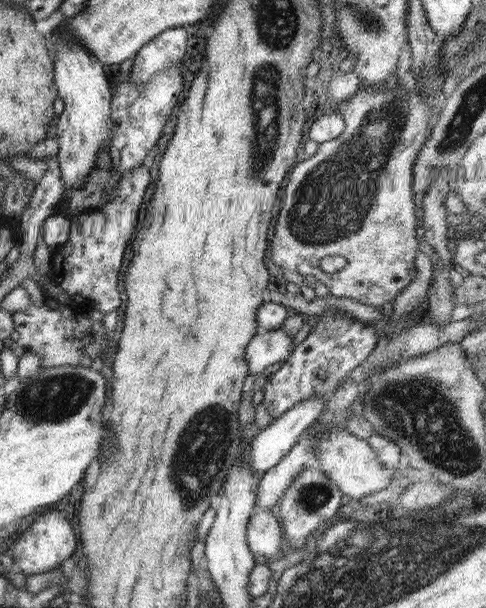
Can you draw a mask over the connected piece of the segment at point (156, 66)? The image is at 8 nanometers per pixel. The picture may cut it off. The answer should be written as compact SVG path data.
M175 27L160 32L151 42L136 52L136 57L128 74L133 84L147 84L152 76L181 62L186 52L187 31Z

